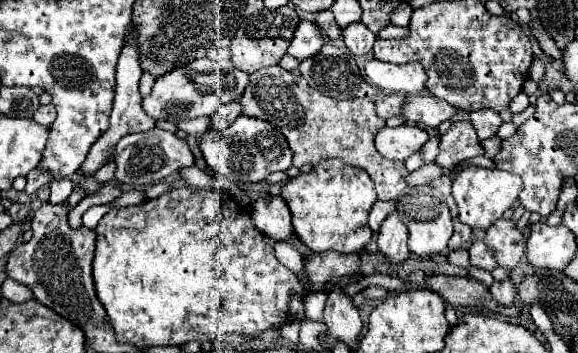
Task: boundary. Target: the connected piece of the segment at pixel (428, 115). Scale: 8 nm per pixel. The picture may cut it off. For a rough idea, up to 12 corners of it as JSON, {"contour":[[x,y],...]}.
{"contour":[[412,96],[402,116],[438,130],[460,110],[440,98]]}

